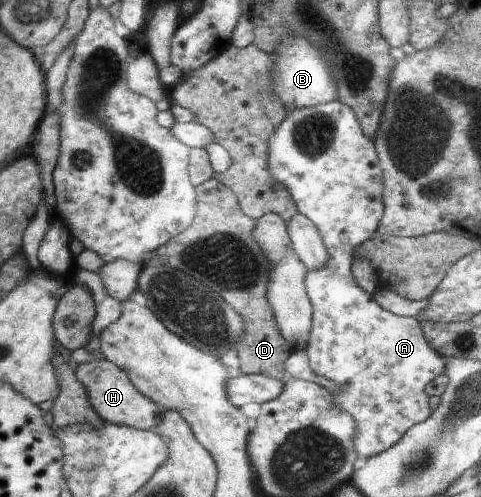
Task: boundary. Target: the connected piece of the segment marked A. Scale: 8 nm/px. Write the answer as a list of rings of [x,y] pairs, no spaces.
[[[337,99],[334,101],[328,101],[328,103],[322,103],[320,105],[314,105],[314,107],[296,107],[293,110],[287,112],[286,117],[280,123],[280,127],[275,129],[273,137],[270,137],[268,141],[268,173],[278,181],[282,183],[290,197],[295,201],[297,205],[297,211],[302,213],[304,217],[310,219],[314,222],[320,235],[322,236],[322,241],[324,242],[324,247],[330,255],[330,261],[324,269],[316,269],[316,271],[307,271],[305,277],[305,287],[306,293],[312,303],[313,316],[312,316],[312,327],[309,335],[309,342],[304,348],[306,351],[306,357],[308,357],[308,363],[314,375],[334,383],[338,389],[334,392],[330,392],[332,395],[332,405],[338,407],[340,411],[352,415],[352,419],[356,421],[356,433],[354,433],[354,439],[352,439],[352,445],[354,445],[354,451],[362,457],[372,457],[372,455],[378,455],[386,449],[390,449],[392,445],[396,445],[398,440],[402,439],[402,436],[409,427],[414,427],[414,425],[422,423],[425,419],[428,419],[430,415],[430,408],[428,405],[429,396],[424,392],[424,387],[429,381],[432,381],[438,377],[438,375],[444,374],[444,361],[442,361],[442,356],[436,352],[428,343],[427,339],[423,335],[422,329],[420,329],[420,323],[418,319],[414,316],[398,316],[392,312],[383,309],[374,300],[374,295],[364,291],[354,275],[352,275],[351,263],[354,257],[354,251],[362,245],[367,239],[372,238],[376,235],[376,231],[379,228],[381,217],[384,209],[384,183],[382,183],[382,167],[380,167],[380,161],[378,161],[378,155],[374,147],[372,139],[368,139],[356,119],[356,115],[353,109],[350,109],[348,105],[340,103]]]

